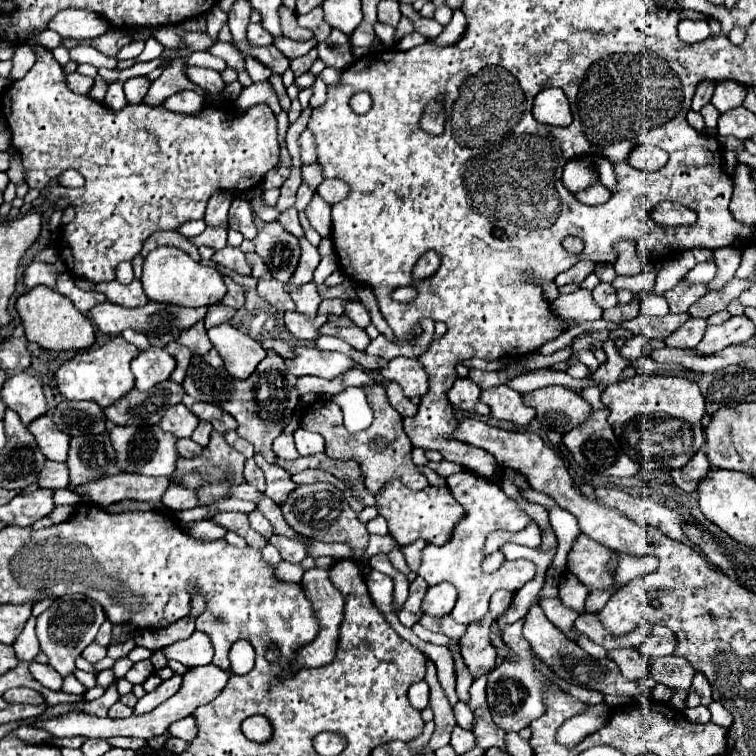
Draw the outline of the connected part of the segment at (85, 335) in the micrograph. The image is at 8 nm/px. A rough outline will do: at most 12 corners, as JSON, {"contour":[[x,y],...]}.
{"contour":[[50,287],[20,295],[28,341],[52,351],[94,343],[94,327]]}

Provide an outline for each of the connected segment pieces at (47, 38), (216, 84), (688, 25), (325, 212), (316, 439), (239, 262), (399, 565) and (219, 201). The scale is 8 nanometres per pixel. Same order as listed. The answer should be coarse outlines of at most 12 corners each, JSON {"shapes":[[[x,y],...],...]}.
{"shapes":[[[42,31],[40,43],[46,49],[62,45],[62,37],[56,31]],[[188,66],[190,81],[220,93],[224,81],[214,69]],[[684,19],[678,35],[686,43],[710,37],[706,21]],[[316,193],[306,207],[310,225],[328,237],[330,205]],[[306,429],[294,433],[300,455],[324,451],[324,437]],[[224,247],[212,261],[240,275],[250,275],[250,265],[238,247]],[[400,549],[388,553],[390,563],[404,575],[410,573]],[[214,193],[208,201],[204,223],[228,225],[232,193]]]}

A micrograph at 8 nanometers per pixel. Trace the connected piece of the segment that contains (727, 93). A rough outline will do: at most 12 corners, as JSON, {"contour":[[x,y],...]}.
{"contour":[[736,81],[716,85],[712,105],[718,111],[742,105],[746,87]]}

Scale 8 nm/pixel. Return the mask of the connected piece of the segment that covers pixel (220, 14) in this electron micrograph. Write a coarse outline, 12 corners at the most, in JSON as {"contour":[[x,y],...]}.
{"contour":[[216,5],[206,13],[208,35],[216,41],[226,13]]}

